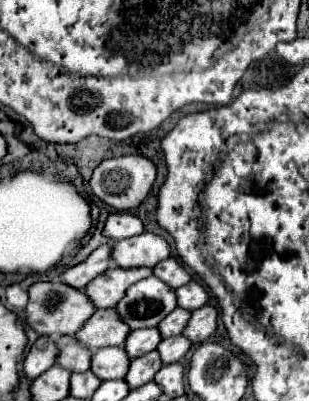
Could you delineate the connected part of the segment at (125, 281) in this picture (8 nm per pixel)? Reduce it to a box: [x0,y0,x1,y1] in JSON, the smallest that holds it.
[84,264,152,308]

